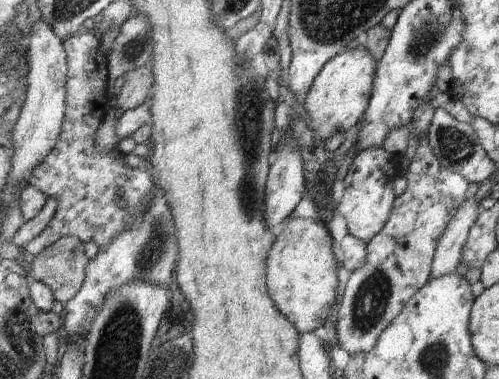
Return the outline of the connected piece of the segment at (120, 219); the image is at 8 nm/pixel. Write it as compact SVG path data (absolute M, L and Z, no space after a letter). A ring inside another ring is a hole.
M78 32L63 41L63 47L67 56L66 79L66 110L62 130L58 142L48 153L48 156L32 171L27 182L41 190L45 195L52 196L57 202L56 212L48 226L28 244L23 246L24 251L39 255L45 248L54 244L62 237L76 237L83 243L96 242L98 246L110 242L121 230L129 227L140 211L145 211L147 200L153 189L153 178L146 170L139 167L129 167L124 161L124 154L117 154L115 150L100 153L94 147L96 130L102 122L103 116L112 108L110 97L107 95L107 83L109 74L106 67L106 52L101 45L101 39L95 32ZM122 193L127 203L126 208L118 206L117 197Z

